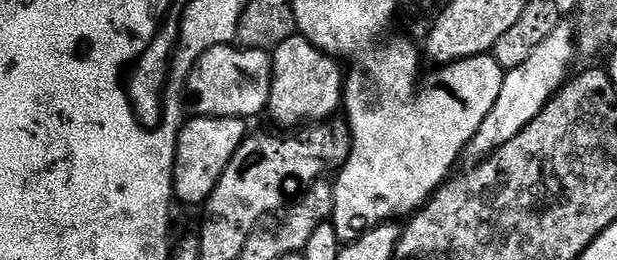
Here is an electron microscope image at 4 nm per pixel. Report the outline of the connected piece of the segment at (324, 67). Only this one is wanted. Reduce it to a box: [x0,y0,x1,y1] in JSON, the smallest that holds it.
[267,36,345,128]

